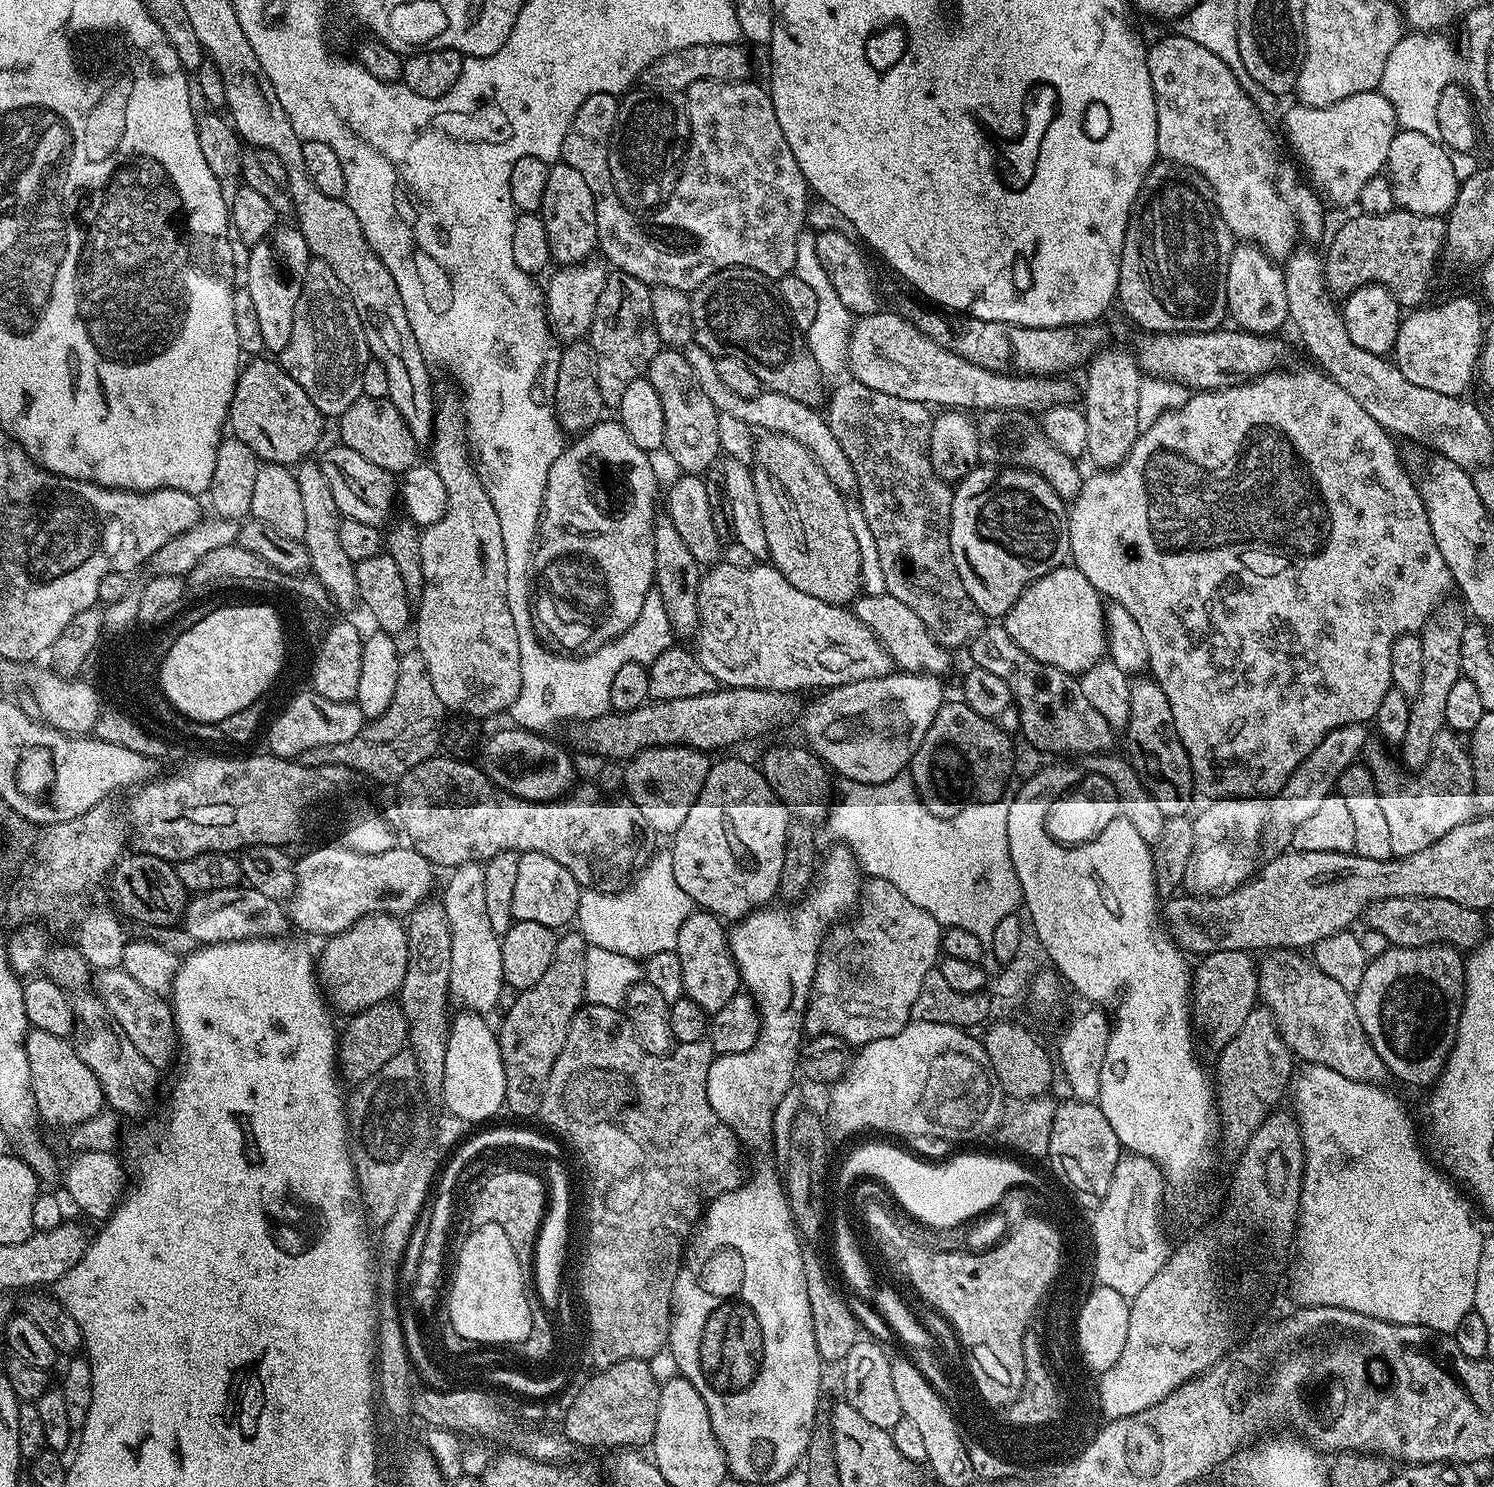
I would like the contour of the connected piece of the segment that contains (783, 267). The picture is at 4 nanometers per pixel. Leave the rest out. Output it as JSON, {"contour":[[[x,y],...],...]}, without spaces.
{"contour":[[[699,80],[694,82],[686,90],[686,107],[688,109],[688,147],[682,157],[682,163],[678,168],[676,185],[672,193],[666,197],[664,203],[644,211],[636,211],[627,208],[618,198],[614,190],[614,182],[610,178],[610,166],[608,165],[608,143],[612,137],[612,127],[618,114],[620,100],[610,94],[590,94],[582,106],[578,106],[578,114],[570,122],[566,130],[566,138],[562,142],[560,155],[563,163],[574,166],[578,174],[582,174],[582,179],[594,194],[594,214],[596,215],[596,243],[599,255],[604,255],[603,259],[618,272],[625,272],[634,278],[638,278],[649,286],[659,286],[662,288],[673,288],[691,293],[706,278],[710,278],[715,272],[721,272],[727,268],[749,268],[758,274],[767,276],[769,280],[776,282],[780,277],[787,276],[794,269],[794,258],[798,254],[798,238],[801,232],[805,231],[808,218],[808,205],[810,203],[810,189],[804,181],[802,170],[798,170],[798,162],[794,162],[794,150],[790,150],[790,142],[786,142],[786,134],[782,134],[782,126],[778,126],[778,114],[774,110],[769,89],[753,82],[729,82],[727,80]]]}

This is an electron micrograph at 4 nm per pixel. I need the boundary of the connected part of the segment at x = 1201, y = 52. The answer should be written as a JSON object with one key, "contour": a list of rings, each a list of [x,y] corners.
{"contour":[[[1179,34],[1164,36],[1156,45],[1153,43],[1148,50],[1148,65],[1156,99],[1159,159],[1169,164],[1181,164],[1183,168],[1197,172],[1209,184],[1216,208],[1237,241],[1254,244],[1269,254],[1295,253],[1300,228],[1316,224],[1324,216],[1320,209],[1321,197],[1307,183],[1304,185],[1300,181],[1295,166],[1288,161],[1289,153],[1280,149],[1275,134],[1268,129],[1269,121],[1239,84],[1230,66],[1218,55]]]}

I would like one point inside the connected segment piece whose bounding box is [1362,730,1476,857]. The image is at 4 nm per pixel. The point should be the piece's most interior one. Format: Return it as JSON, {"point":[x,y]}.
{"point":[1420,808]}

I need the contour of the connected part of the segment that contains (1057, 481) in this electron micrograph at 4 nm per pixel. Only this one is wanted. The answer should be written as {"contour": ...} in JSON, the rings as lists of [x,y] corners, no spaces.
{"contour":[[[985,412],[979,417],[979,443],[992,455],[991,463],[1008,465],[1037,472],[1066,502],[1075,501],[1080,493],[1082,475],[1076,469],[1077,461],[1052,444],[1044,433],[1041,421],[1031,412]]]}

